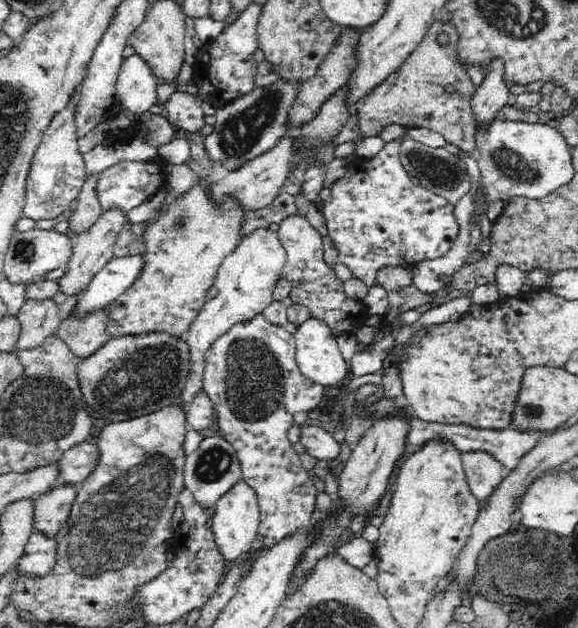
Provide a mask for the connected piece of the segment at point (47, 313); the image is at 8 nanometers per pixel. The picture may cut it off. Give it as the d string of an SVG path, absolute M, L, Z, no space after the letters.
M50 298L26 300L16 316L21 323L17 350L38 347L62 321L57 304Z

